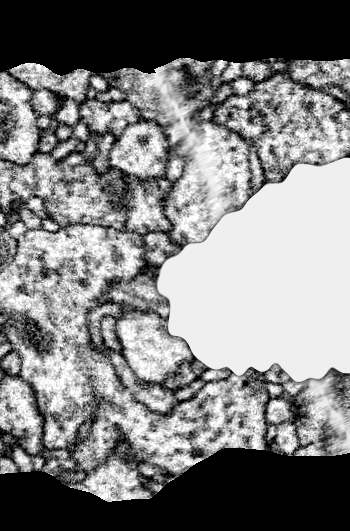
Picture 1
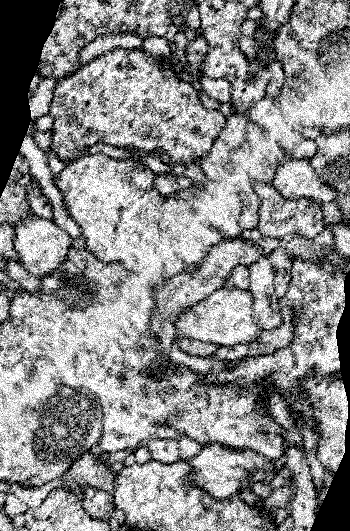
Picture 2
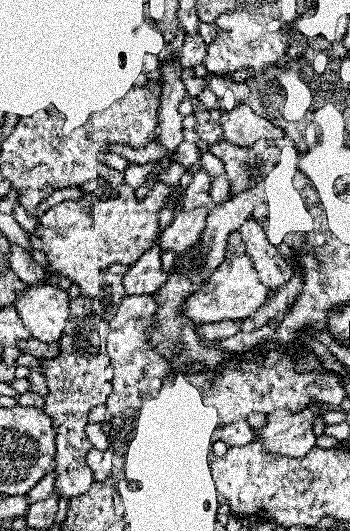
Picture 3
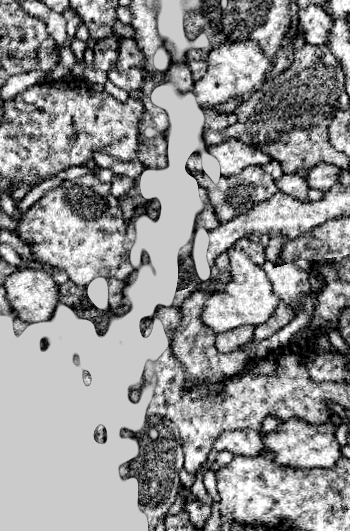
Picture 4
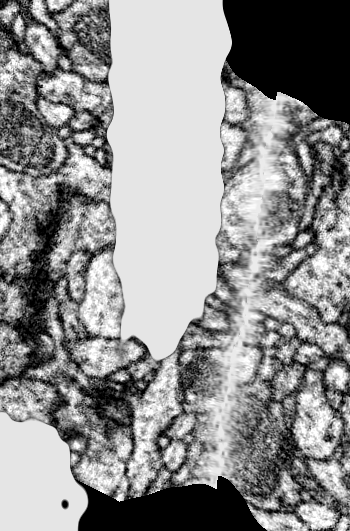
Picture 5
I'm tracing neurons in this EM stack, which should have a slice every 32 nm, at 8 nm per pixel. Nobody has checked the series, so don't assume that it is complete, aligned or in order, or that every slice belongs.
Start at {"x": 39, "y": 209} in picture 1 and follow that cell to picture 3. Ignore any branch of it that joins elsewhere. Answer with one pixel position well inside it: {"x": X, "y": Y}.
{"x": 98, "y": 415}

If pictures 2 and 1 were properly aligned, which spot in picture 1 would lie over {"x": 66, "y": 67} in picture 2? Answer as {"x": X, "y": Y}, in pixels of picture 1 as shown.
{"x": 308, "y": 76}

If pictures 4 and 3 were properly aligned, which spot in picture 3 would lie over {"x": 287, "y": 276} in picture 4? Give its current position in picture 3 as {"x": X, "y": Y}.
{"x": 270, "y": 266}

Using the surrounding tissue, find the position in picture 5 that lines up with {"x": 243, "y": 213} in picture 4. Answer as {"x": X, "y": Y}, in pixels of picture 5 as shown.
{"x": 182, "y": 374}

